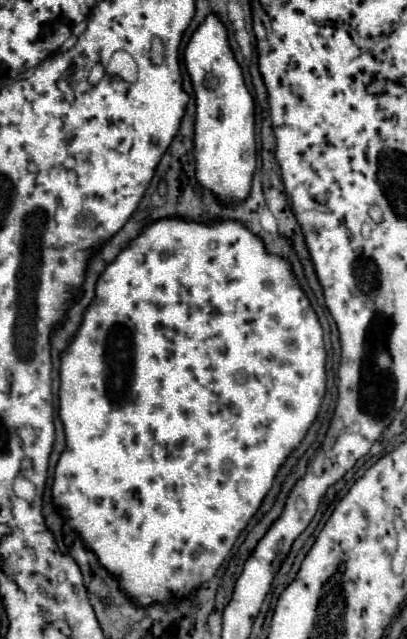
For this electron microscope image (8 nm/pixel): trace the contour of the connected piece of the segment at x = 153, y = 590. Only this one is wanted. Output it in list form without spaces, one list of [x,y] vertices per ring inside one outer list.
[[[158,220],[158,224],[150,224],[150,228],[102,272],[94,304],[86,310],[78,336],[74,336],[70,348],[66,348],[66,356],[62,356],[60,418],[66,430],[66,448],[56,464],[52,496],[54,504],[66,508],[70,524],[86,536],[86,544],[98,552],[100,564],[106,564],[114,576],[122,576],[122,588],[126,588],[130,596],[138,596],[142,604],[166,600],[166,592],[190,592],[190,588],[198,588],[198,584],[218,572],[238,534],[246,528],[266,492],[272,488],[274,476],[286,456],[302,442],[316,420],[326,390],[326,348],[322,334],[322,326],[298,286],[290,264],[284,258],[266,254],[262,240],[236,220],[210,224],[210,228],[184,220]]]

